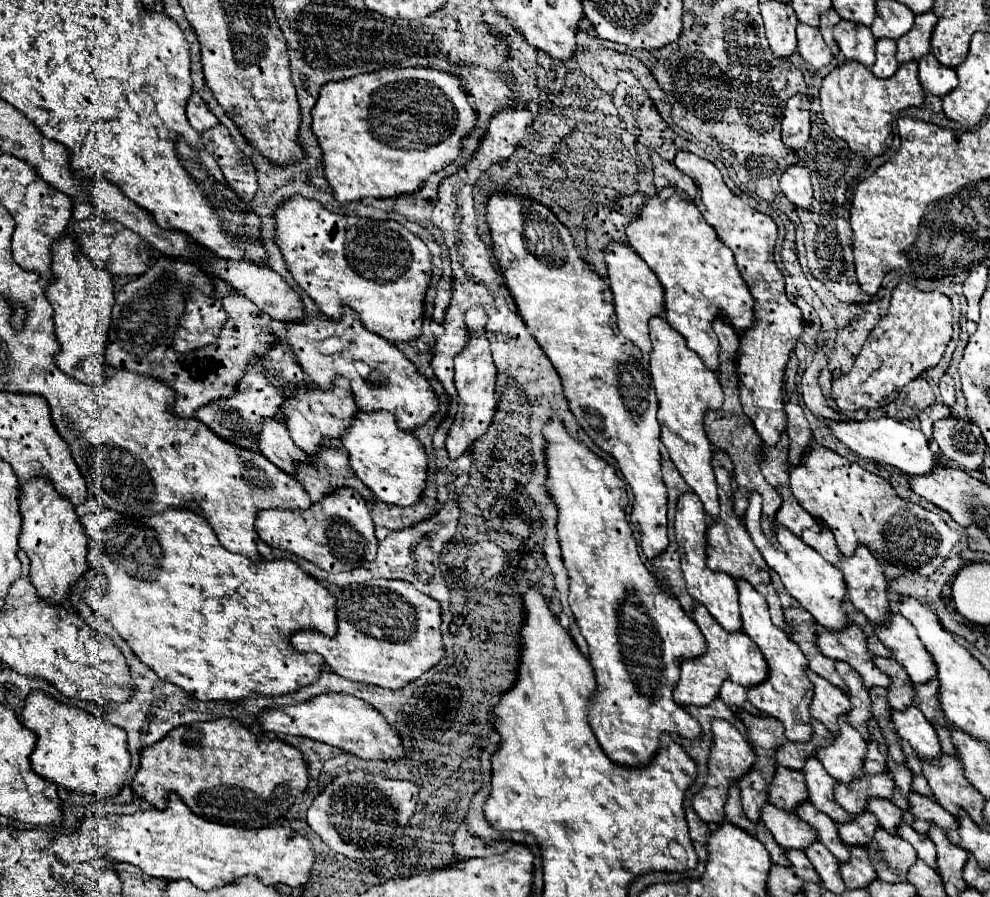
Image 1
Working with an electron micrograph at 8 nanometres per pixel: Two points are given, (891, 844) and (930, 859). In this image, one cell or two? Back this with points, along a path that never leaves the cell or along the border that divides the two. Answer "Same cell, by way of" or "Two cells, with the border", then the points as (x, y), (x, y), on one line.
Two cells, with the border (897, 834), (900, 837), (905, 838), (906, 841), (909, 841), (910, 845), (914, 846), (915, 852), (917, 853), (917, 856), (919, 858)

